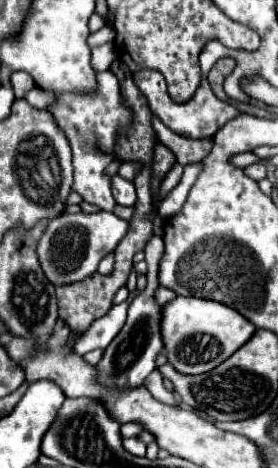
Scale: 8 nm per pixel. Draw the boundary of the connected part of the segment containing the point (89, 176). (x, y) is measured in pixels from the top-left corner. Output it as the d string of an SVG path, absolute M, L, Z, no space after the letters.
M106 70L98 74L98 92L90 96L80 94L58 94L58 104L50 108L54 118L58 120L60 128L66 132L66 138L74 152L74 186L86 202L100 206L102 210L112 210L116 206L112 198L110 178L102 174L106 164L114 160L114 140L120 128L132 122L132 112L124 106L120 96L120 86L116 76Z

